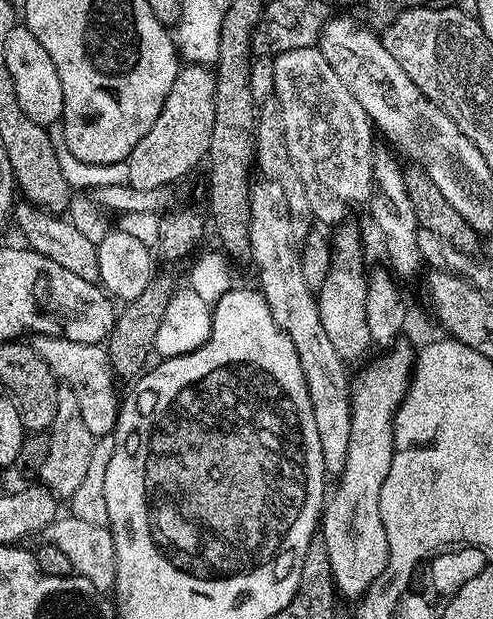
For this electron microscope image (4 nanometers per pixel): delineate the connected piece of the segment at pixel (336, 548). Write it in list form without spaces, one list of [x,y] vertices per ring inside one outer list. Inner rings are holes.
[[[395,343],[380,355],[376,361],[371,361],[359,373],[359,378],[354,378],[353,392],[351,395],[351,430],[349,431],[349,455],[345,455],[345,471],[337,479],[339,485],[335,489],[335,494],[330,494],[329,500],[326,502],[323,516],[321,518],[321,535],[325,539],[325,547],[329,551],[329,567],[333,571],[333,579],[335,580],[335,588],[338,596],[362,598],[367,588],[375,582],[381,575],[381,571],[385,571],[385,567],[389,563],[389,539],[385,535],[385,523],[381,523],[381,487],[385,483],[385,475],[389,475],[389,463],[393,463],[393,451],[395,450],[395,412],[399,409],[399,404],[405,399],[407,389],[411,385],[411,374],[415,367],[416,350],[410,349],[407,345],[399,345]]]

